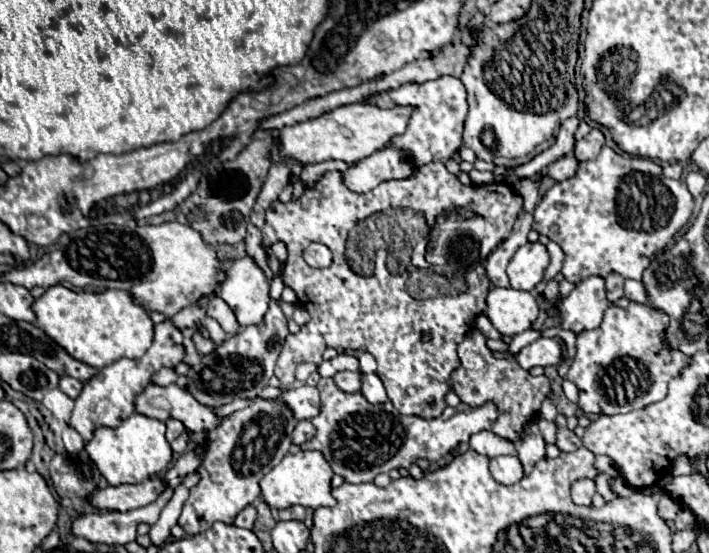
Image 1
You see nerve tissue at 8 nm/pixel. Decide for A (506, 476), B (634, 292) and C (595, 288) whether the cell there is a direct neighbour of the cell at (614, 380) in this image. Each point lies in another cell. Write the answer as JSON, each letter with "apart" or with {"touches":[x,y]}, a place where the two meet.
{"A":"apart","B":{"touches":[639,302]},"C":{"touches":[600,322]}}

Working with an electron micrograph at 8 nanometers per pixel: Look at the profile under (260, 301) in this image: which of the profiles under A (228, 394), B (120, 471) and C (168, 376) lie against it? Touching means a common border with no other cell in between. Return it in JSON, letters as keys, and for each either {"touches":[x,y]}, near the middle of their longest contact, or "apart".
{"A":{"touches":[262,318]},"B":"apart","C":"apart"}

